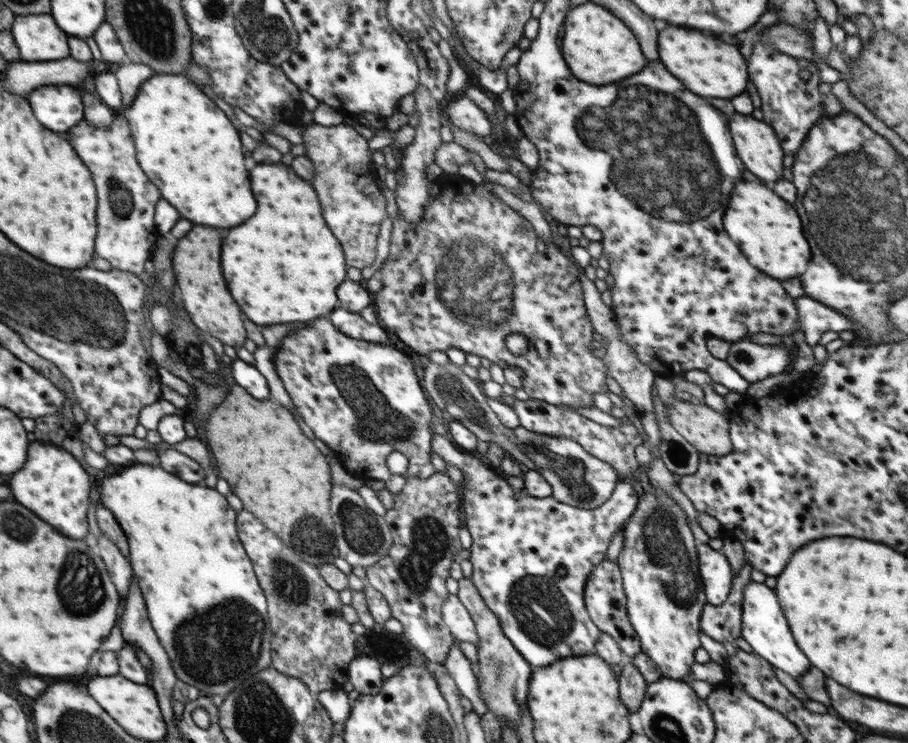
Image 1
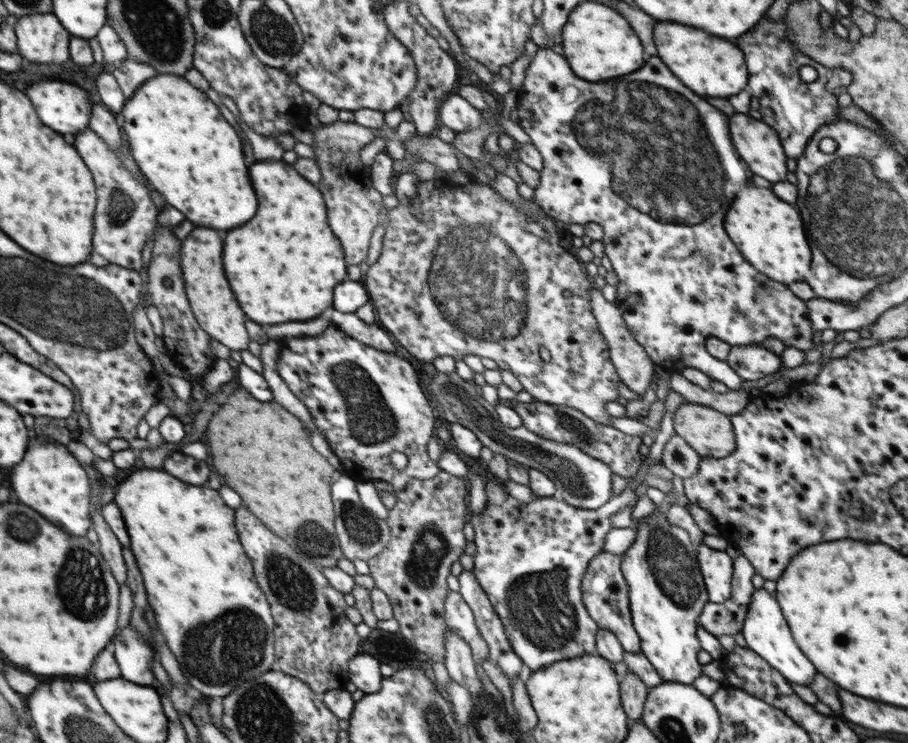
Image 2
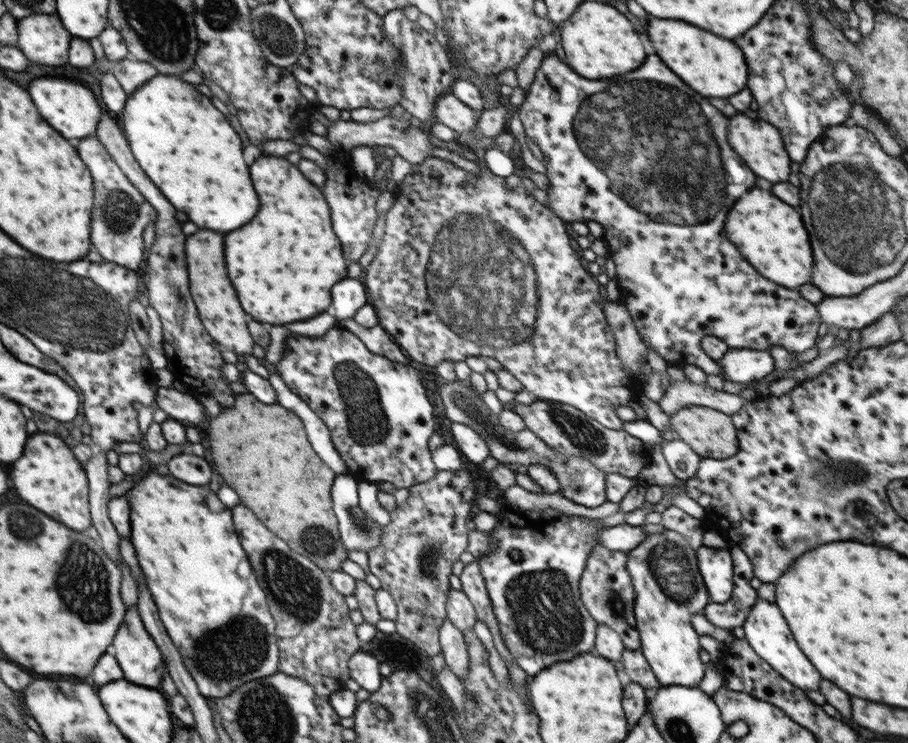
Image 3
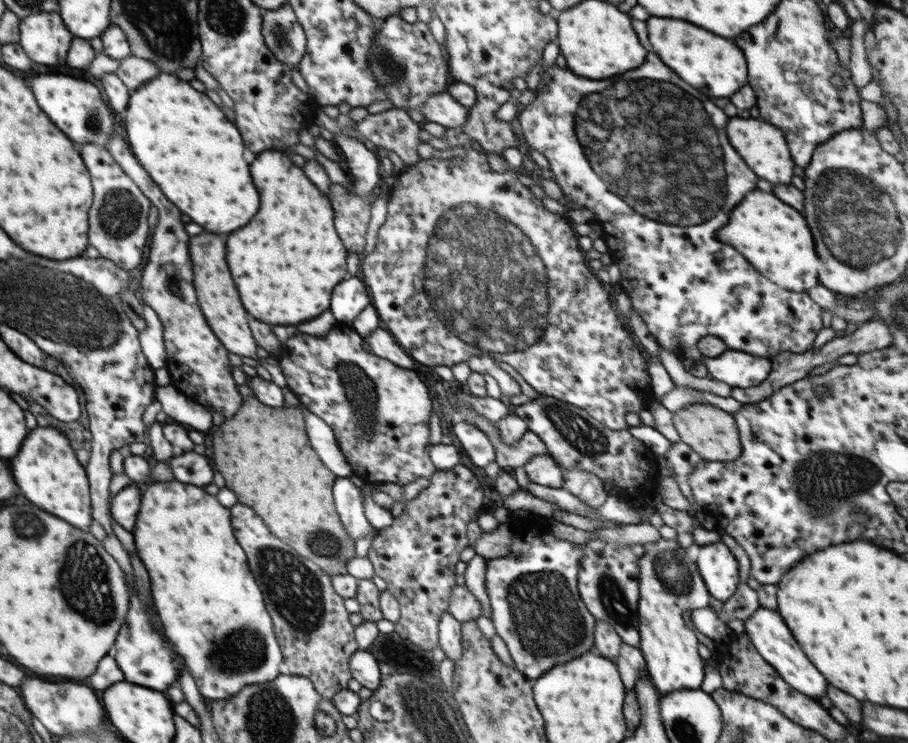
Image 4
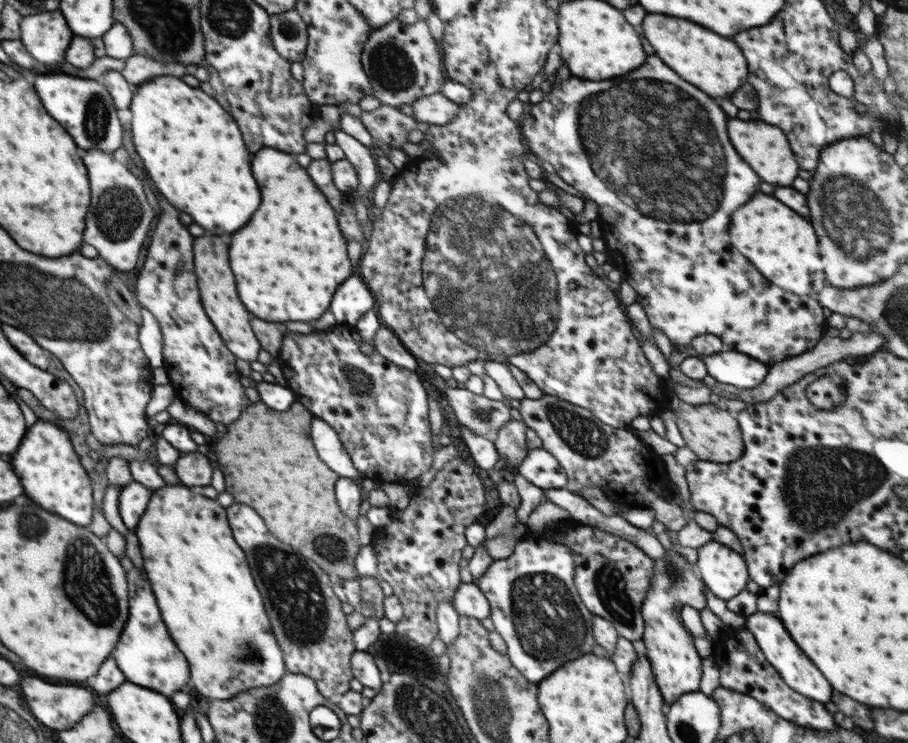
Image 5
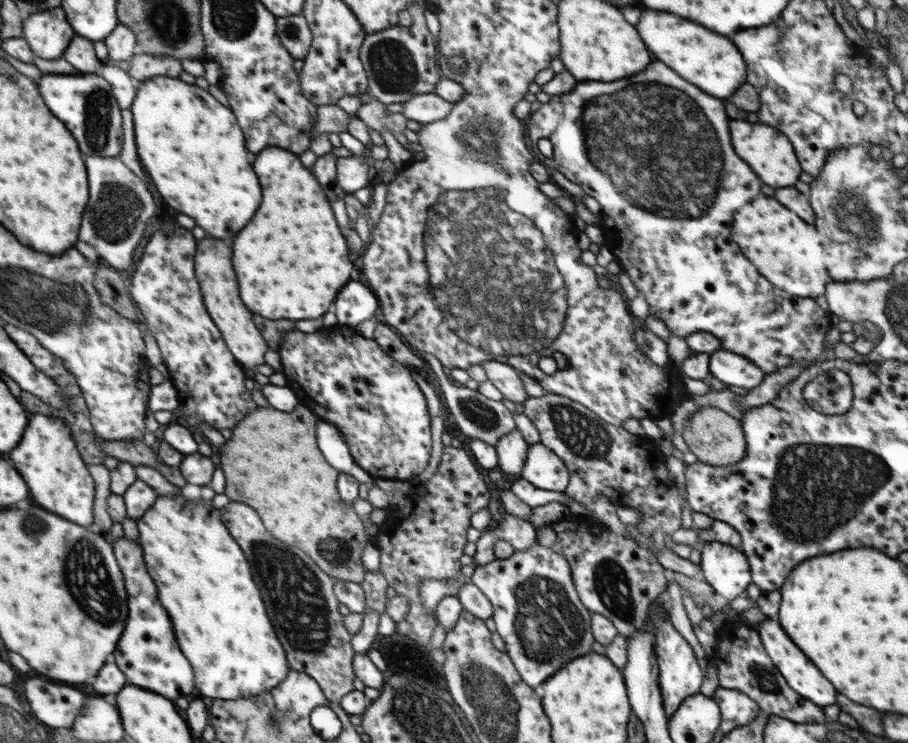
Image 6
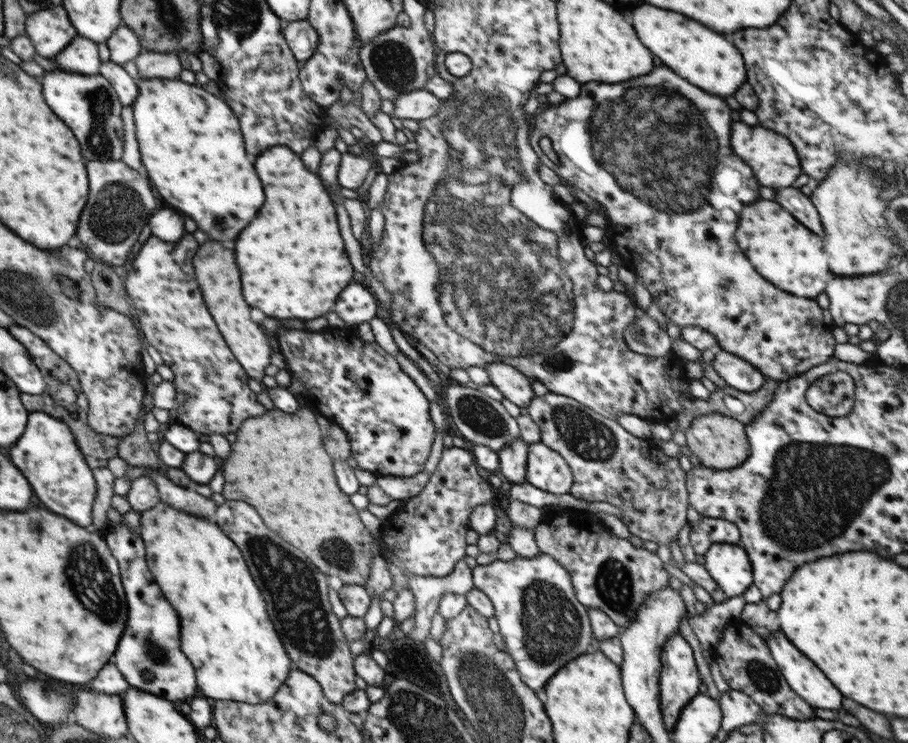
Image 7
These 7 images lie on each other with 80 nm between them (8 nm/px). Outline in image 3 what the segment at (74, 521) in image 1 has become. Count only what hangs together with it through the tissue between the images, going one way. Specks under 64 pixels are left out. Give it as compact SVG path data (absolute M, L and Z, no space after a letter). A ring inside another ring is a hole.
M38 432L28 438L24 454L12 464L10 476L14 476L16 492L34 508L42 508L54 520L70 524L74 532L90 528L90 511L88 510L88 480L80 462L74 458L72 450L54 434Z

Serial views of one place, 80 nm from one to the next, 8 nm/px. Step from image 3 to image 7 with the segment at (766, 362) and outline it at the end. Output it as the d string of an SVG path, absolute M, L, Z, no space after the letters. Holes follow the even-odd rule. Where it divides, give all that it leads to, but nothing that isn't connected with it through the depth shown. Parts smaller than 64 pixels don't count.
M719 348L712 363L716 372L726 381L728 387L742 392L754 392L766 381L763 373L750 363Z

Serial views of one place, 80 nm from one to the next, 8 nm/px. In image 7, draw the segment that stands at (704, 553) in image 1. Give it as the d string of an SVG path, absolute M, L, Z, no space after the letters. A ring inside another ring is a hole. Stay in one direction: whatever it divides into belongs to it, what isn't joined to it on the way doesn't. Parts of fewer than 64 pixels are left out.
M714 543L704 557L703 565L724 590L727 599L743 596L753 583L752 563L740 544Z

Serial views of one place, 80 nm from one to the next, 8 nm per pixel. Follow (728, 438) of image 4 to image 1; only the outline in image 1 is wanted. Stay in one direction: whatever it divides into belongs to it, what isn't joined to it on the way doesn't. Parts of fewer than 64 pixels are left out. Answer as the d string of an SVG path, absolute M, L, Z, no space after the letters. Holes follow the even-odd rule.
M663 376L655 377L654 393L661 398L668 408L669 423L690 443L699 453L714 456L726 456L734 450L730 436L728 417L710 408L704 402L681 400L675 394L676 386L671 379Z

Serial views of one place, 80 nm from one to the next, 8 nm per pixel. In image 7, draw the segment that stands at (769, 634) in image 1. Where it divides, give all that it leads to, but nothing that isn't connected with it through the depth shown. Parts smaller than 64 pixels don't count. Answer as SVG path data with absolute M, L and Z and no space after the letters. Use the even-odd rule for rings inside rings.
M781 630L773 632L770 638L766 638L766 644L769 646L772 656L780 667L789 687L800 698L803 698L812 707L838 711L838 708L842 706L842 694L840 694L840 692L832 686L832 682L788 640L788 637Z

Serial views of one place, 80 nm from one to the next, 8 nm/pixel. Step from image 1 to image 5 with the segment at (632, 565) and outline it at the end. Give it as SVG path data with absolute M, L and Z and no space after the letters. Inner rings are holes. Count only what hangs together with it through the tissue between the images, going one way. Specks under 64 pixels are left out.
M667 549L667 558L653 560L654 572L652 584L646 599L642 602L642 616L644 617L645 629L642 644L645 652L652 663L656 684L661 690L666 706L678 700L687 692L696 692L701 685L702 661L695 647L693 634L686 631L678 617L674 615L677 604L682 607L688 605L696 610L706 608L706 595L700 579L694 575L692 565L686 557Z

